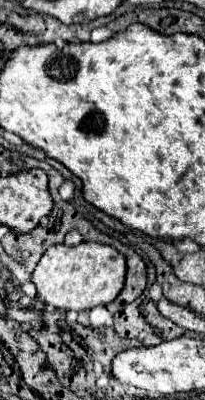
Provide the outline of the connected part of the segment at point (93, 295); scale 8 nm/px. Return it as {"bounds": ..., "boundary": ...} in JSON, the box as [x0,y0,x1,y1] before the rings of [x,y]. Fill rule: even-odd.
{"bounds":[31,241,126,311],"boundary":[[[83,241],[75,247],[67,247],[67,245],[49,247],[39,259],[31,279],[43,303],[53,305],[61,311],[71,311],[71,309],[87,311],[97,305],[107,305],[119,295],[125,281],[126,269],[125,257],[111,245]]]}

